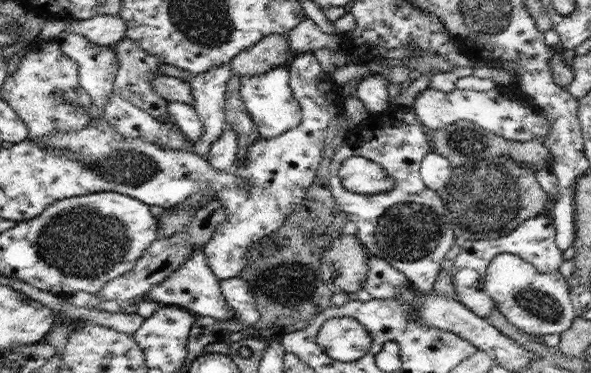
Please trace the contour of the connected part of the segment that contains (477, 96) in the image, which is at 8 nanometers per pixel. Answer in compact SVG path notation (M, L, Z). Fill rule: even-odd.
M428 87L416 97L413 108L418 121L429 131L446 129L455 121L467 120L506 139L524 142L539 137L544 142L551 128L542 110L522 103L519 95L512 95L510 99L504 97L498 88L489 92L456 89L445 93Z

